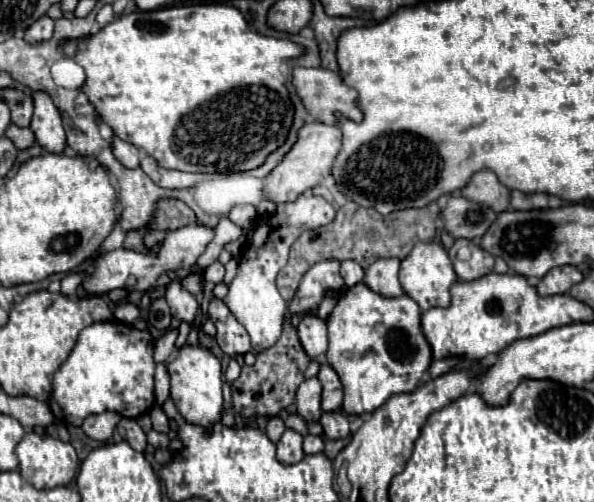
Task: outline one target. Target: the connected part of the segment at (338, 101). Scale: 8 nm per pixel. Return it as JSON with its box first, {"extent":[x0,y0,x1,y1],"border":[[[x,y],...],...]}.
{"extent":[293,67,363,125],"border":[[[295,67],[293,69],[293,85],[299,93],[299,97],[303,99],[309,115],[321,123],[329,123],[329,125],[337,125],[339,117],[337,113],[341,113],[343,117],[361,123],[363,121],[363,111],[357,105],[357,91],[353,87],[347,87],[341,79],[339,73],[333,73],[329,69],[305,69],[305,67]]]}

